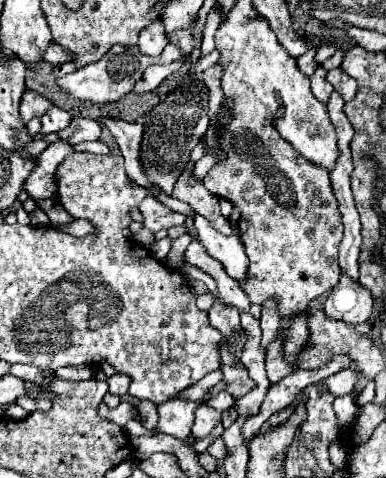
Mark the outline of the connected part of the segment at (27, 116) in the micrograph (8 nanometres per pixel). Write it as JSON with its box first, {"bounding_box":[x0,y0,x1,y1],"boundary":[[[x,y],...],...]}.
{"bounding_box":[20,90,52,122],"boundary":[[[26,90],[24,98],[22,98],[22,104],[20,104],[20,114],[22,114],[22,120],[28,122],[32,118],[40,118],[44,116],[48,110],[52,108],[52,102],[36,92],[30,92]]]}

